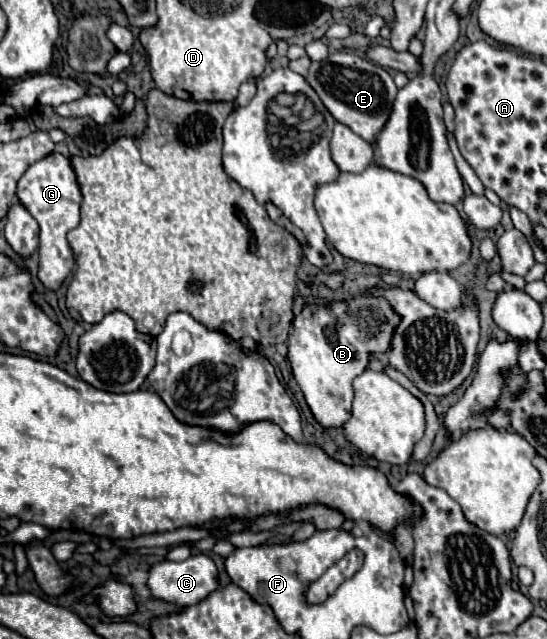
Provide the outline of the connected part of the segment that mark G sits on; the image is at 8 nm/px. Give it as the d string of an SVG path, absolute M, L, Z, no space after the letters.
M53 152L43 160L35 162L27 168L27 172L17 182L17 198L19 204L25 206L25 210L39 222L39 272L37 278L43 286L49 290L59 290L63 280L73 274L75 258L71 252L71 246L67 242L69 228L75 228L79 224L79 204L81 204L81 192L75 180L75 172L69 164L69 158Z

